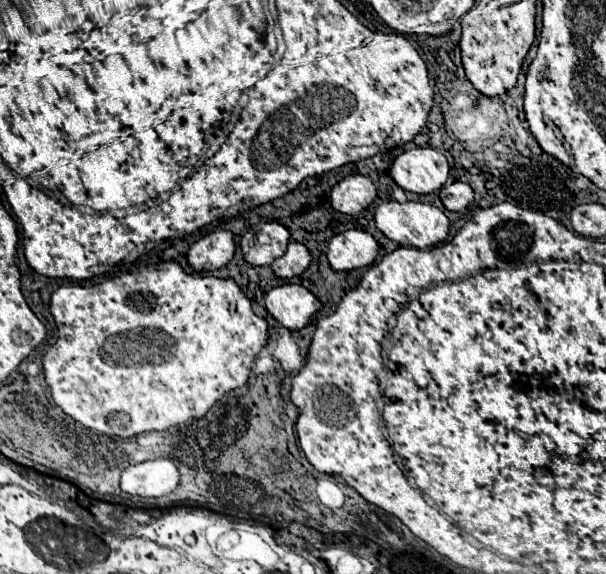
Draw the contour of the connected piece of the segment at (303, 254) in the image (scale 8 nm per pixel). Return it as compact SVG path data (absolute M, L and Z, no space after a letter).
M290 241L288 243L288 251L284 253L284 257L276 259L270 267L272 267L276 277L292 279L296 275L302 275L308 269L310 261L312 261L312 257L310 257L308 249L298 241Z

